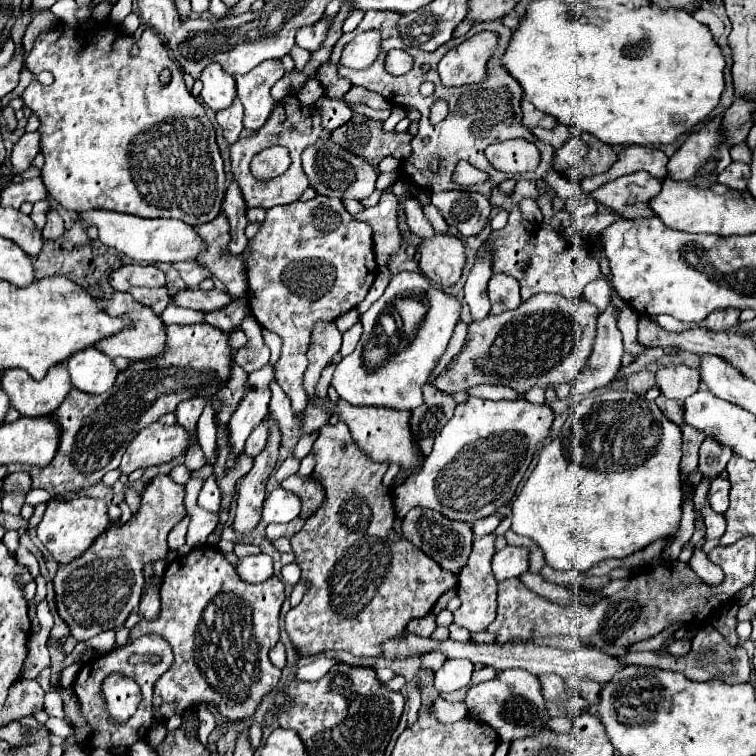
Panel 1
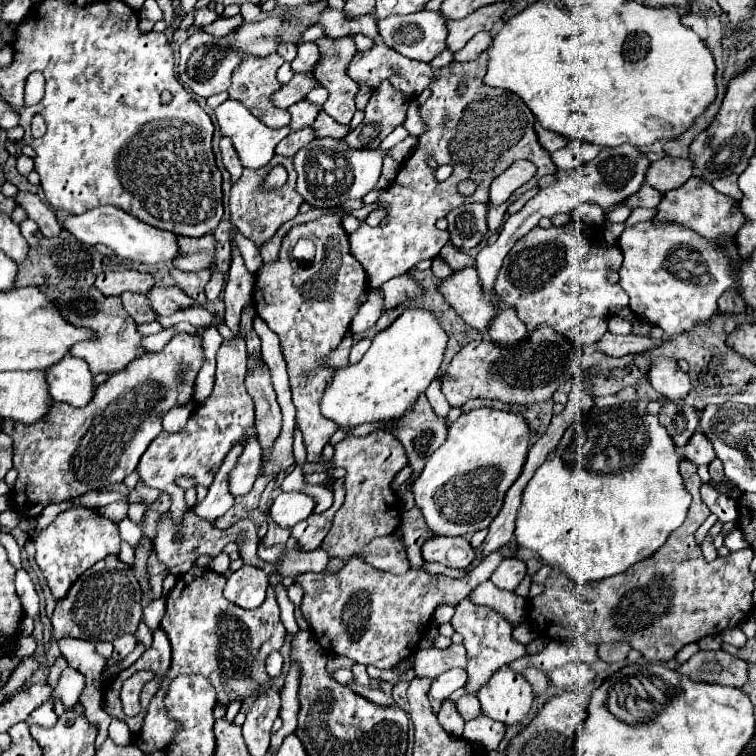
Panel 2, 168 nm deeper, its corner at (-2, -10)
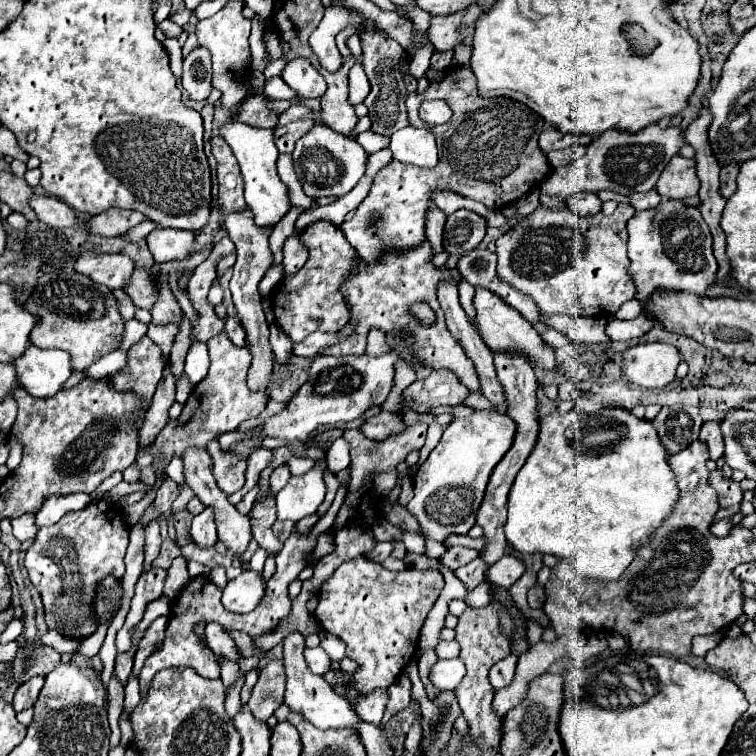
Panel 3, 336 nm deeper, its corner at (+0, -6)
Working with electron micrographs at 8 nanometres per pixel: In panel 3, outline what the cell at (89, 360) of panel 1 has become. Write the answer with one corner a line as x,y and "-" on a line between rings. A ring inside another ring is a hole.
28,346
26,352
12,362
16,382
36,398
50,398
62,390
72,374
70,354
64,350
42,350

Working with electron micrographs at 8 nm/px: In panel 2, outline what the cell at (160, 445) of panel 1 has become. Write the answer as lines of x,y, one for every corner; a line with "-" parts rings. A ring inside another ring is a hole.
242,338
224,340
216,360
218,360
216,382
208,402
194,408
184,430
176,434
160,432
152,440
148,450
142,454
140,464
136,468
136,472
140,474
140,480
146,486
164,490
172,496
172,512
176,512
176,522
188,510
184,502
184,490
176,484
176,478
192,476
197,484
208,488
226,452
232,448
234,442
238,442
244,436
246,428
252,426
254,422
254,402
250,402
250,396
246,394
246,386
244,386
246,360
248,360
246,342

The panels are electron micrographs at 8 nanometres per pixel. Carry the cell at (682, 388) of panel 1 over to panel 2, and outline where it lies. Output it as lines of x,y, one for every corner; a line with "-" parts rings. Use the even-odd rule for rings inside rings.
658,358
652,362
648,380
658,394
668,400
682,400
690,392
690,378
682,372
674,358

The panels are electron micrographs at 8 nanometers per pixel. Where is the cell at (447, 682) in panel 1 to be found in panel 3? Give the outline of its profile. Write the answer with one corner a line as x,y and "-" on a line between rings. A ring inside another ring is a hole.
460,658
438,660
430,670
430,682
438,690
454,690
464,678
464,674
466,674
466,668

